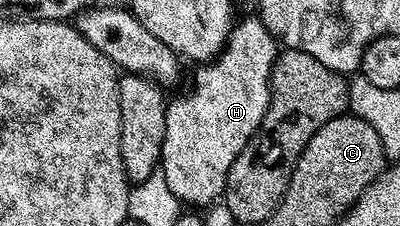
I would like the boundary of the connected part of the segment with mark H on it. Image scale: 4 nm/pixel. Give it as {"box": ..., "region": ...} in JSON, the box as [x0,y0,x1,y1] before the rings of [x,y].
{"box":[159,18,279,205],"region":[[[260,18],[253,20],[238,19],[233,25],[233,33],[229,36],[225,47],[212,62],[205,62],[193,76],[193,85],[189,92],[182,94],[178,100],[170,99],[165,109],[167,130],[163,138],[163,150],[159,171],[167,178],[167,186],[171,186],[171,194],[180,200],[182,205],[212,205],[222,199],[227,182],[227,174],[239,158],[243,146],[259,130],[263,122],[263,114],[267,114],[269,105],[269,79],[273,73],[273,64],[277,61],[279,41],[269,32]]]}

